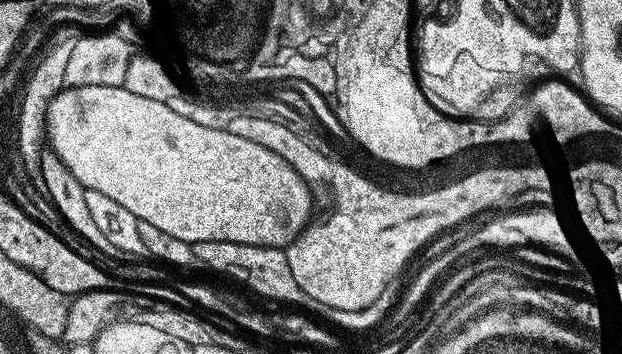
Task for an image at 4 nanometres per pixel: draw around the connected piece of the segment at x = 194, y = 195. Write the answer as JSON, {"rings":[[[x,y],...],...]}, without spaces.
{"rings":[[[81,86],[80,88],[64,87],[56,96],[51,99],[47,106],[47,115],[45,117],[45,140],[49,145],[50,151],[55,153],[56,158],[63,163],[69,170],[69,174],[73,174],[73,178],[77,178],[77,182],[81,182],[81,186],[89,192],[96,192],[97,194],[105,194],[105,198],[113,198],[113,202],[125,206],[125,210],[129,210],[129,214],[133,214],[136,220],[141,222],[149,222],[153,226],[165,234],[172,235],[175,240],[184,240],[189,244],[196,244],[197,242],[237,242],[238,244],[248,244],[249,246],[269,246],[270,248],[285,249],[287,245],[291,244],[307,226],[309,219],[313,215],[313,201],[312,194],[307,188],[305,181],[298,176],[297,170],[293,170],[293,166],[285,162],[284,158],[278,157],[272,150],[267,150],[265,146],[259,146],[256,142],[249,141],[248,138],[237,137],[236,134],[227,132],[221,134],[221,128],[210,128],[209,126],[193,126],[193,121],[185,122],[185,116],[169,110],[167,104],[161,102],[153,102],[153,98],[141,98],[141,94],[133,94],[125,87],[117,86]]]}

